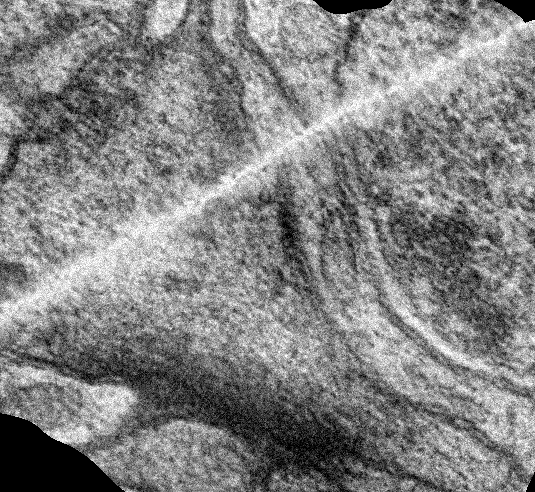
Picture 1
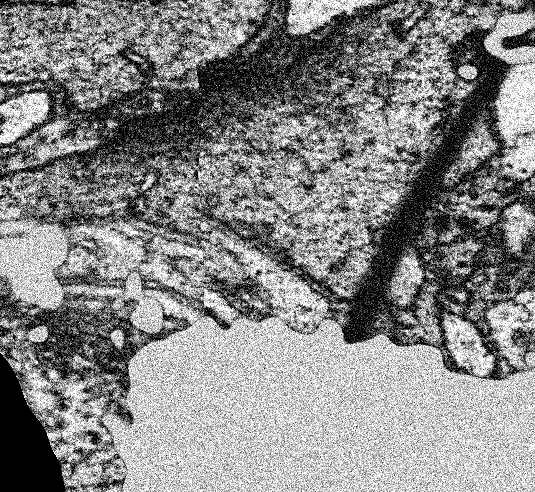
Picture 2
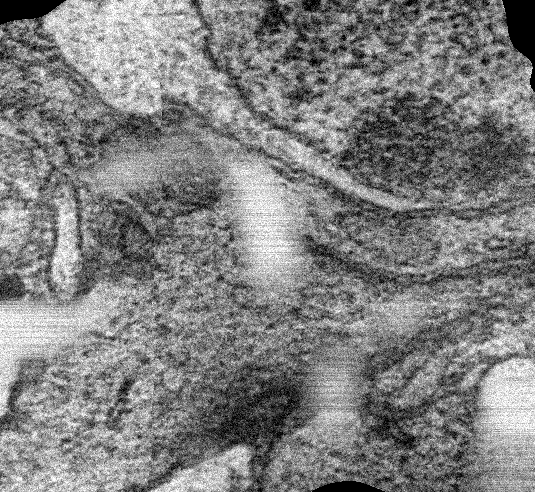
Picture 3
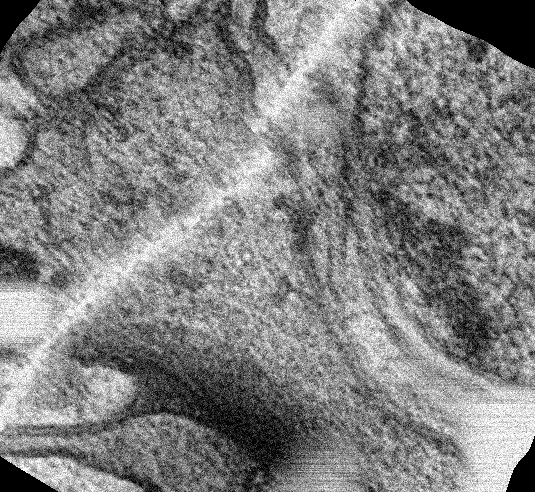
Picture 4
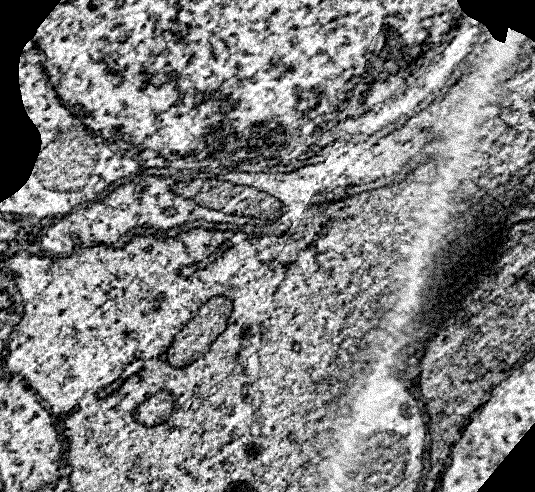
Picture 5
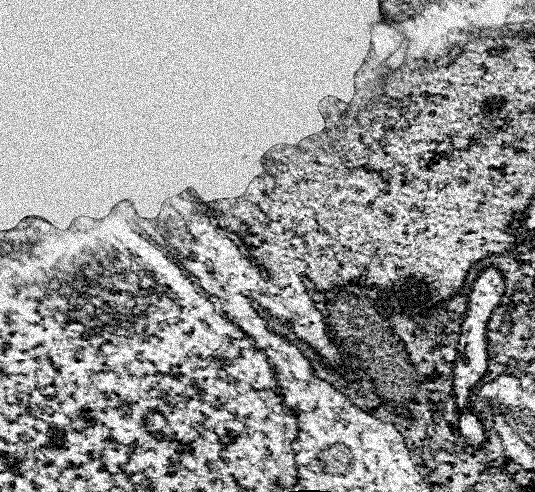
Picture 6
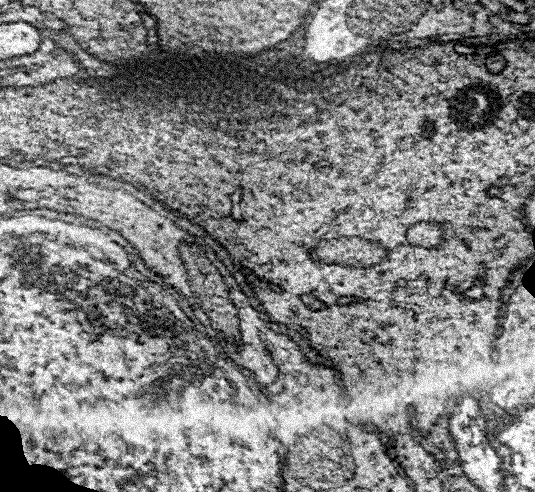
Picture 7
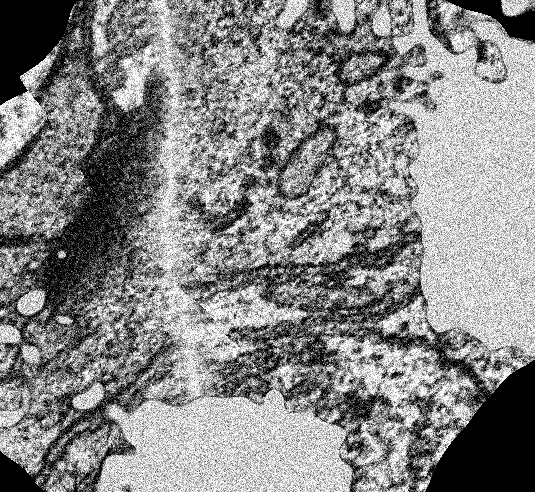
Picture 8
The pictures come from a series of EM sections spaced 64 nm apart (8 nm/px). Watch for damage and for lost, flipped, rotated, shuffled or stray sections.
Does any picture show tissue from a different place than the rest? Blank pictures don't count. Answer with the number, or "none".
none

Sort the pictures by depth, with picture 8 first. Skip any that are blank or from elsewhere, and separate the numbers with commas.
8, 5, 7, 4, 1, 2, 6, 3

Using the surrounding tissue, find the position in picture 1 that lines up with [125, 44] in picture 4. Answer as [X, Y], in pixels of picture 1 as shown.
[94, 46]

